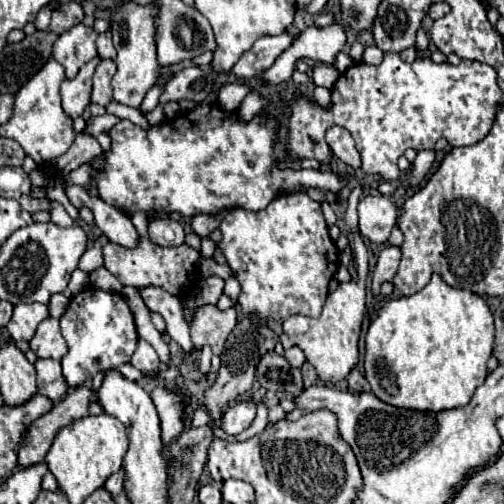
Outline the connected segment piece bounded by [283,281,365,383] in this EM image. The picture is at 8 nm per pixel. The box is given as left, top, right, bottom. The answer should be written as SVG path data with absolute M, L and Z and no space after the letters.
M347 281L339 283L339 287L333 293L329 293L323 313L317 319L305 315L291 315L283 323L283 331L297 347L303 349L307 361L315 367L321 381L337 383L349 375L349 371L355 367L359 359L357 343L363 317L365 317L365 283Z

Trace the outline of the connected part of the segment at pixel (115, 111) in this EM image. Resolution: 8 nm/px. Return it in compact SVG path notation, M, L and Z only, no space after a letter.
M114 100L111 101L109 105L107 105L106 112L119 117L121 120L129 120L144 130L148 130L151 127L147 120L144 118L145 115L139 112L136 108L122 105L115 102Z

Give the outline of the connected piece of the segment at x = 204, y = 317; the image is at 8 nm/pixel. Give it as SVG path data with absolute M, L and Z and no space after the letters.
M205 305L197 309L197 315L191 321L193 345L195 347L211 345L213 353L221 355L225 341L237 323L235 317L237 317L235 309L219 311L215 305Z

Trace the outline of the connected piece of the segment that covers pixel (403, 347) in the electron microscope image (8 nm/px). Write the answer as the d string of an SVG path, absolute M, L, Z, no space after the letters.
M439 275L411 297L391 299L379 311L379 317L369 325L365 337L365 377L371 391L385 403L415 411L445 411L465 407L475 389L485 381L489 369L487 359L493 351L493 313L487 301L471 291L457 291L443 283Z

